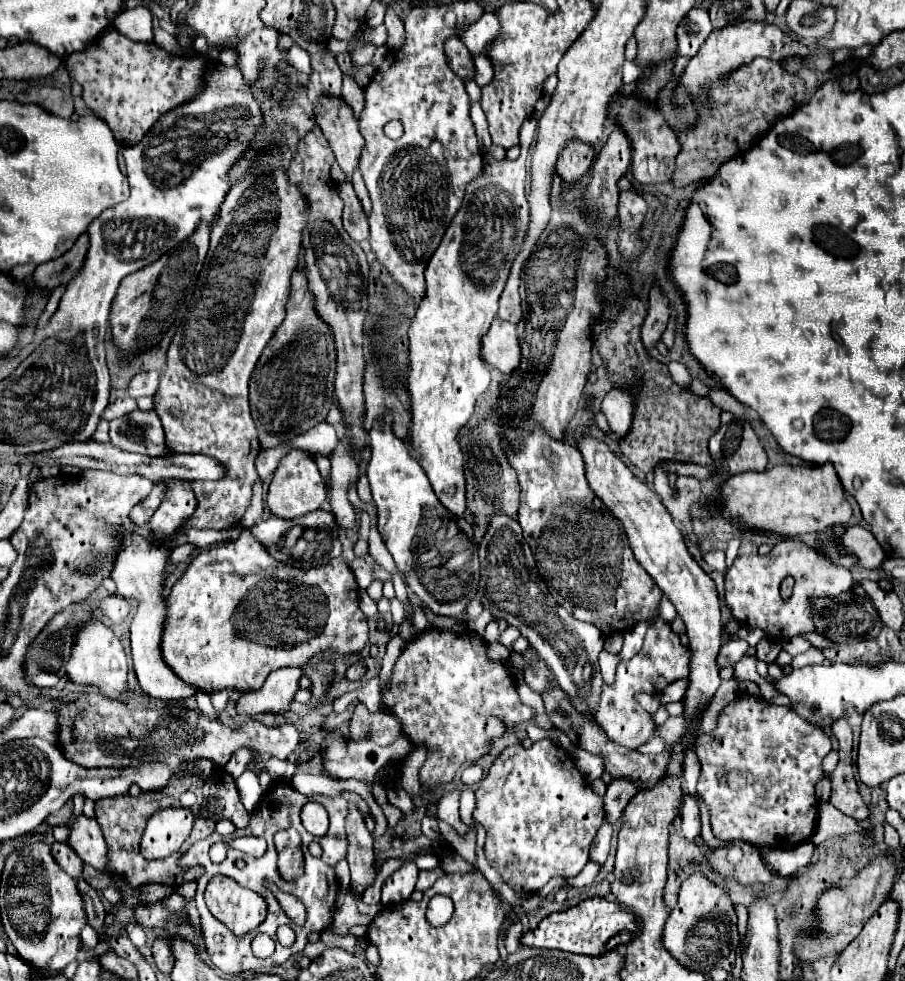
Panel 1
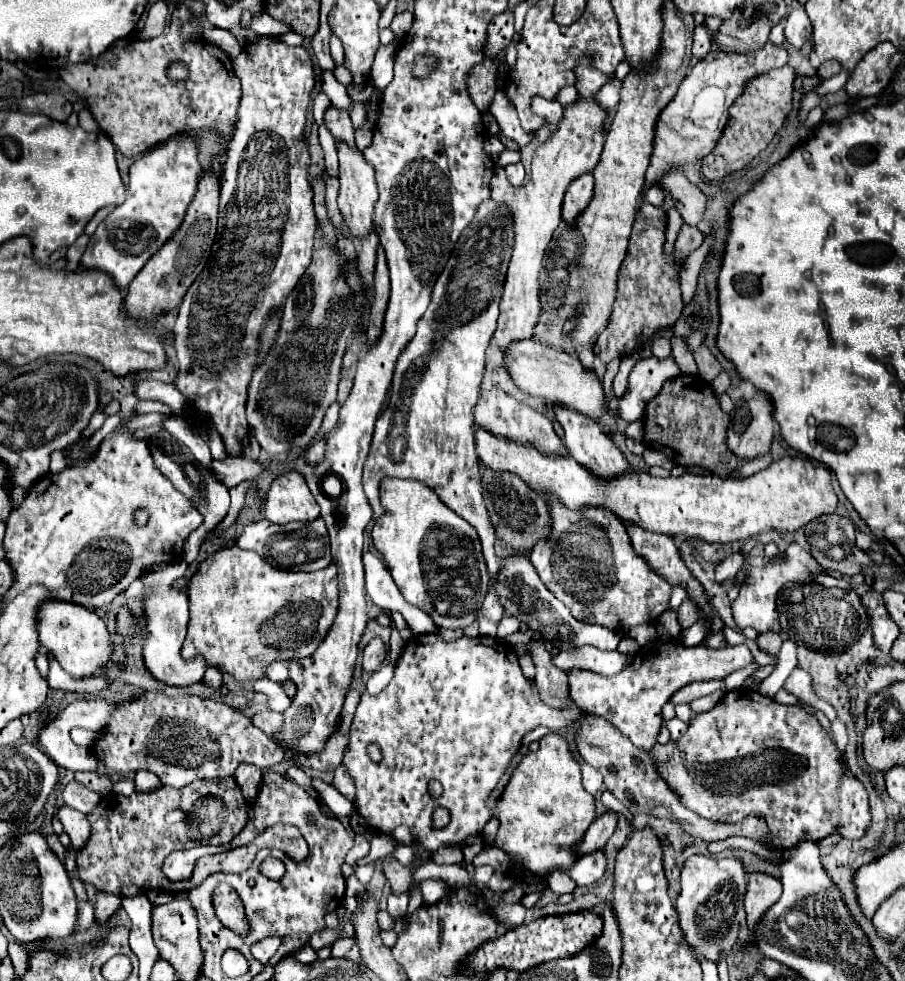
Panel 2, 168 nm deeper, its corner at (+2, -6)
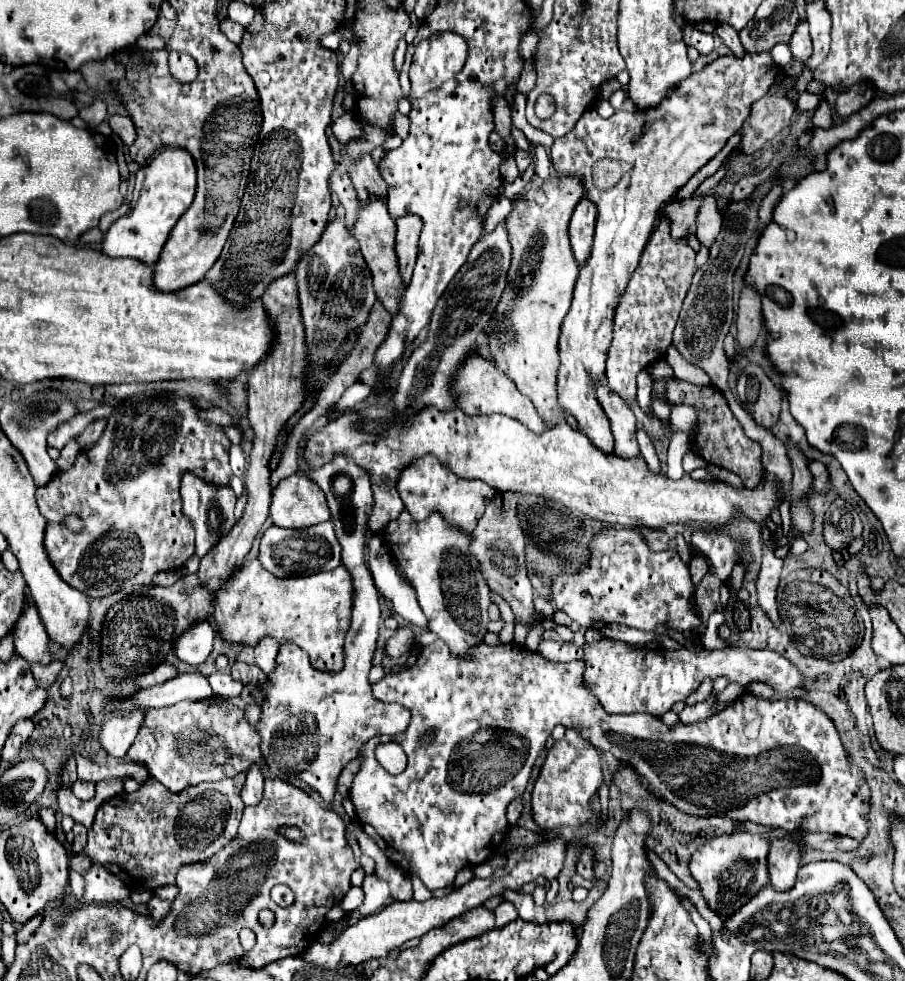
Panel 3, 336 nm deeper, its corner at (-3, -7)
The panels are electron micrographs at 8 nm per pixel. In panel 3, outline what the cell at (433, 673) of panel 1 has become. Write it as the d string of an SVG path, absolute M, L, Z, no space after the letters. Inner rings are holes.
M440 639L434 641L428 647L422 647L422 651L420 651L420 655L418 655L418 659L416 659L416 663L412 667L408 667L408 669L404 669L400 673L384 675L378 683L374 683L374 697L376 699L380 699L384 703L392 701L392 703L404 705L406 709L410 709L412 719L410 719L410 727L404 733L394 737L394 741L398 741L402 745L402 749L406 751L406 755L408 755L408 765L406 765L406 769L400 775L390 775L376 761L376 755L374 755L376 743L378 743L376 737L372 737L360 749L362 767L360 767L358 775L354 777L354 783L352 783L352 789L350 789L350 799L352 799L354 807L356 807L356 815L358 815L358 823L360 823L362 831L380 845L380 849L384 851L384 855L392 863L396 863L406 875L414 873L416 877L420 877L420 881L430 891L450 887L454 883L454 879L456 879L460 869L476 867L476 865L484 863L486 859L494 857L500 851L500 845L502 845L502 841L504 841L504 837L508 833L506 807L510 805L512 799L516 799L518 795L524 793L540 751L546 747L546 741L548 741L552 729L562 723L568 729L576 729L598 751L610 751L622 763L632 765L638 771L638 775L644 777L656 793L660 793L668 803L672 803L676 809L680 809L686 815L728 817L728 819L734 819L734 821L752 821L752 823L760 823L760 825L770 825L770 827L782 829L782 831L796 831L798 827L802 827L802 829L812 831L812 833L826 831L826 833L834 833L834 835L846 835L846 837L852 837L856 841L862 841L866 837L866 833L868 833L868 809L870 809L868 783L866 783L862 771L854 771L852 765L848 763L846 751L842 747L842 741L840 741L840 735L838 735L834 723L816 705L812 705L812 703L808 703L804 699L796 699L796 697L768 701L768 699L762 699L758 695L746 693L746 695L738 697L732 707L724 709L722 713L716 713L714 717L710 717L706 721L698 721L698 723L692 723L692 725L676 723L674 727L668 727L662 719L650 717L648 713L638 713L638 715L610 715L610 713L606 713L604 707L600 705L600 701L590 693L590 689L586 689L584 679L582 679L584 677L584 669L586 669L584 659L576 659L576 661L568 661L568 663L556 663L556 661L544 659L538 651L530 651L526 647L518 647L516 643L510 643L510 645L502 643L502 645L496 645L496 647L478 645L470 653L470 657L466 657L466 659L454 657ZM426 731L434 731L436 733L436 737L434 737L434 741L430 745L422 745L420 743L420 737Z

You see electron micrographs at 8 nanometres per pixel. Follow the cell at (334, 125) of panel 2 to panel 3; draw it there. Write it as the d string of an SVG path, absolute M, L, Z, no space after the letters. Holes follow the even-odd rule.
M364 155L358 163L348 163L348 175L362 203L372 203L378 199L386 201L386 181L370 155Z

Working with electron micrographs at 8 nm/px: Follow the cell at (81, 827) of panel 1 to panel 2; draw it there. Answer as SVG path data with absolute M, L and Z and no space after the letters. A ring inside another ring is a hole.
M63 804L57 812L57 818L61 820L65 832L69 834L71 838L71 848L75 852L79 852L79 848L85 848L85 844L89 842L89 836L91 836L91 828L89 828L89 822L87 822L87 816L73 810L71 806Z

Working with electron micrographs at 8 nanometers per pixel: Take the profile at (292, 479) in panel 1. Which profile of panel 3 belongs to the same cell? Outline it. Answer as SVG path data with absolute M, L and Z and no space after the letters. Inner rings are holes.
M290 475L272 491L270 517L274 525L284 529L306 529L330 519L326 497L318 485L306 477Z

